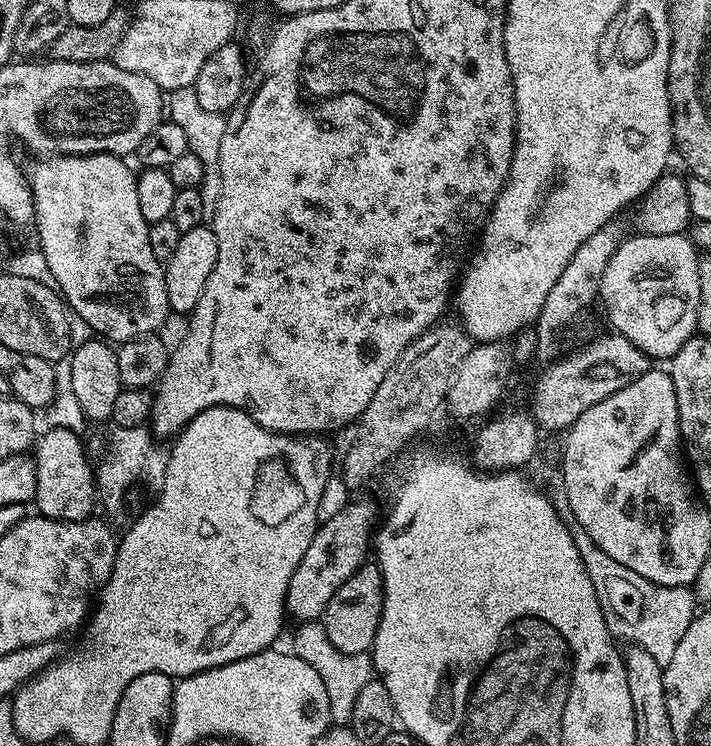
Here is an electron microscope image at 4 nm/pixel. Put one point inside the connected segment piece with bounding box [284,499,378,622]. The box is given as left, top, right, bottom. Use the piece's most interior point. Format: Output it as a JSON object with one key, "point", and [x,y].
{"point":[341,545]}

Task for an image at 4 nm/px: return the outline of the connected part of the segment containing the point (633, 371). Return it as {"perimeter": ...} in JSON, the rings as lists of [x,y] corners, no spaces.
{"perimeter":[[[619,334],[600,336],[593,344],[585,346],[573,356],[557,359],[546,372],[542,373],[532,388],[532,419],[545,433],[560,432],[571,428],[574,421],[590,406],[610,398],[630,382],[637,380],[650,370],[650,358],[634,342]]]}

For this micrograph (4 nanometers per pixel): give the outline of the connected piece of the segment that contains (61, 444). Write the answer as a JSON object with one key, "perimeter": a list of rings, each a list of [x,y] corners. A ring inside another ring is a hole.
{"perimeter":[[[49,427],[48,433],[41,435],[34,445],[36,461],[36,499],[37,513],[51,520],[78,522],[93,515],[92,503],[98,500],[94,464],[84,453],[84,444],[77,433],[70,428]]]}

